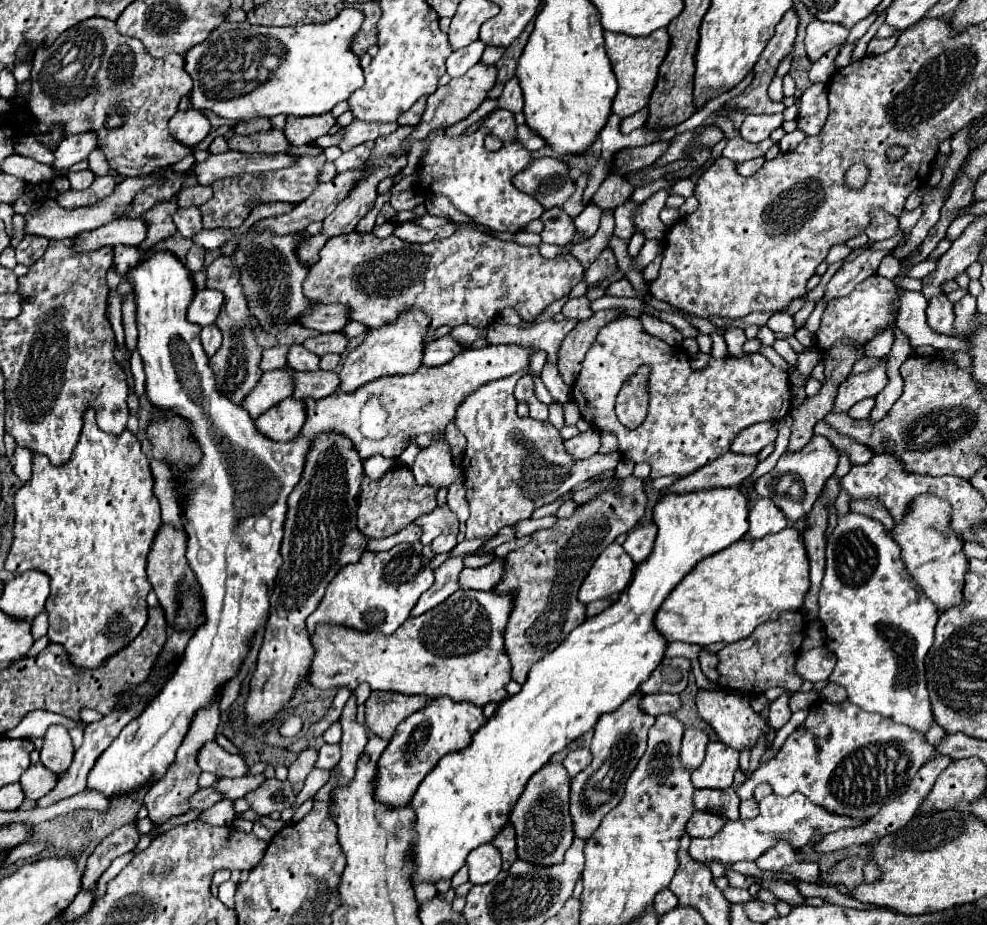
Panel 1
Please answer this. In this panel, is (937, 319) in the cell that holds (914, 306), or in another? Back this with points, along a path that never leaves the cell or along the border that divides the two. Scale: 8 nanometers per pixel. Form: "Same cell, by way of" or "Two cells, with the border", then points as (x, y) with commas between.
Two cells, with the border (929, 301), (928, 307), (925, 309), (925, 319), (928, 326), (936, 334), (958, 336)

